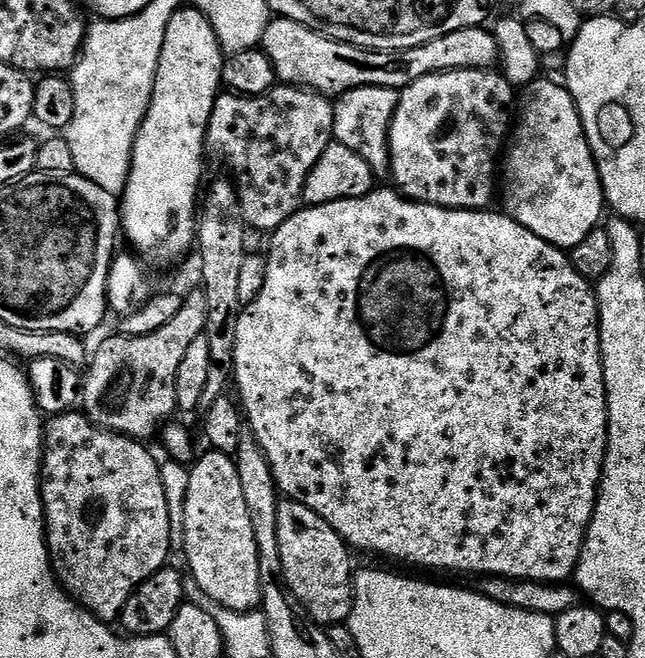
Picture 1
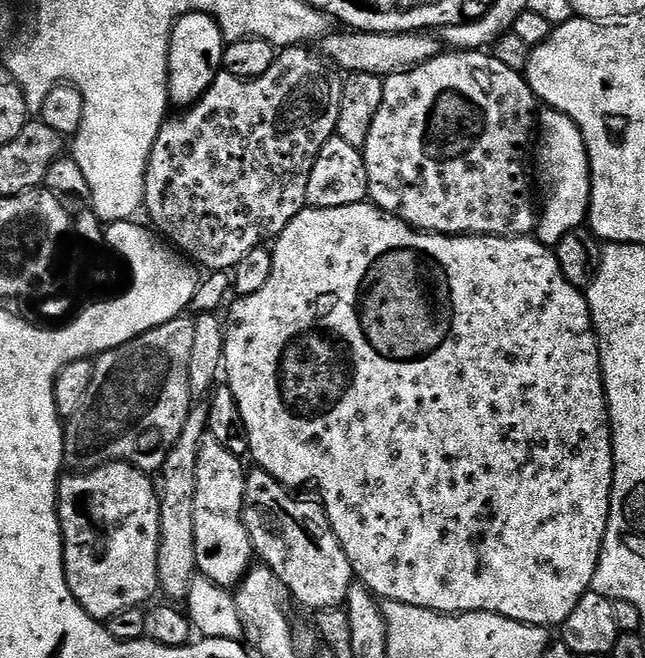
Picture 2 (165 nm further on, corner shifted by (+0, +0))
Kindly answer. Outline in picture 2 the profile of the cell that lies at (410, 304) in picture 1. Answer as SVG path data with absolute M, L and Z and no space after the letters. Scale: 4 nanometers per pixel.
M365 202L365 203L362 203L362 204L355 204L355 205L354 205L354 206L338 206L338 210L322 210L322 209L321 209L321 208L310 208L310 207L307 207L307 206L305 206L305 208L303 208L303 209L302 209L302 210L301 210L301 211L300 211L300 213L298 213L298 215L296 215L296 217L295 217L295 218L294 218L294 219L293 219L293 220L291 220L291 222L290 222L290 223L288 223L288 225L287 225L287 226L286 226L286 227L284 227L284 228L283 228L283 230L281 230L281 231L280 231L280 235L279 235L279 236L277 236L277 237L275 237L275 240L274 240L274 247L273 247L273 248L272 248L272 261L273 261L273 262L274 262L274 270L270 270L270 279L268 279L268 281L267 281L267 282L266 282L266 286L262 286L262 290L258 290L258 294L250 294L250 295L249 295L249 296L241 296L241 297L239 297L239 298L236 298L236 299L233 299L233 301L234 301L234 302L233 302L233 304L232 304L232 309L230 309L230 310L229 310L229 312L228 312L228 320L227 320L227 316L226 316L226 323L225 323L225 324L224 324L224 362L223 362L223 365L222 365L222 372L223 372L223 375L224 375L224 376L225 376L225 377L226 377L226 376L227 376L227 375L228 375L228 380L226 380L226 386L227 386L227 387L228 387L228 389L230 389L230 390L231 390L231 391L232 391L232 393L233 393L233 394L234 394L234 402L238 402L238 410L242 410L242 422L243 422L243 423L244 423L244 434L245 434L245 436L247 436L247 438L248 438L248 451L249 451L249 453L250 453L250 456L251 456L251 459L253 459L253 458L254 458L254 459L256 459L256 460L257 460L257 462L258 462L258 463L260 463L260 464L257 464L257 465L259 465L259 467L260 467L260 468L261 468L261 469L263 469L263 471L265 471L265 472L268 472L268 473L269 473L269 474L270 474L270 475L271 475L271 476L273 476L273 478L274 478L274 479L276 479L276 480L277 480L277 482L278 482L278 483L280 483L280 484L283 484L283 485L284 485L284 487L285 487L285 488L287 488L287 489L289 489L289 490L297 490L297 489L296 489L296 488L300 488L300 487L302 487L302 486L303 486L303 484L316 484L316 488L317 488L317 490L318 490L318 491L320 491L320 497L318 497L318 500L319 500L319 503L320 503L320 504L321 504L321 505L322 505L322 507L323 507L323 509L324 509L324 512L325 512L325 513L326 513L326 515L328 515L328 521L329 521L329 522L330 522L330 526L331 526L331 527L332 527L332 529L333 529L333 530L334 530L334 534L335 534L335 535L336 535L336 537L337 537L337 538L338 538L338 542L339 542L339 543L340 543L340 545L341 545L341 546L342 546L342 550L346 550L346 558L350 558L350 566L351 566L351 567L352 567L352 571L353 571L353 573L354 573L354 576L355 576L355 579L356 579L356 580L357 580L357 581L359 581L359 583L361 583L361 584L365 584L365 585L366 585L366 587L368 587L368 589L369 589L369 590L371 590L371 591L372 591L372 592L373 592L373 593L374 593L374 595L376 595L376 597L378 597L378 598L379 598L379 599L380 599L380 600L381 600L381 601L386 601L386 600L394 600L394 601L396 601L396 602L406 602L406 604L407 604L407 605L408 605L408 606L418 606L418 607L419 607L419 608L425 608L425 609L426 609L426 610L434 610L434 611L435 611L435 612L446 612L446 613L449 613L449 614L455 614L455 613L458 613L458 612L493 612L493 613L494 613L494 614L498 614L498 615L499 615L499 616L501 616L501 617L502 617L502 618L510 618L510 619L511 619L511 620L513 620L513 621L514 621L514 622L522 622L522 623L523 623L523 624L533 624L533 625L534 625L534 626L538 626L538 627L539 627L539 628L547 628L547 629L549 629L549 630L552 630L552 629L555 629L555 628L556 628L556 627L557 627L557 626L559 626L559 625L561 625L561 624L564 624L564 623L565 623L565 622L566 622L566 618L570 618L570 610L574 610L574 606L578 606L578 602L579 602L579 601L580 601L580 600L581 600L581 598L583 598L583 597L584 597L584 596L585 596L585 595L586 595L586 593L587 593L587 592L588 592L588 591L590 591L590 589L591 589L591 587L592 587L592 579L593 579L593 578L594 578L594 570L595 570L595 569L596 569L596 567L597 567L597 566L598 566L598 558L599 558L599 557L600 557L600 547L602 547L602 545L603 545L603 544L604 544L604 535L605 535L605 534L606 534L606 526L607 526L607 525L608 525L608 511L609 511L609 510L610 510L610 498L611 498L611 497L612 497L612 425L611 425L611 423L610 423L610 421L609 421L609 418L608 418L608 399L606 399L606 398L605 398L605 397L604 397L604 375L603 375L603 374L602 374L602 370L601 370L601 369L600 369L600 343L598 343L598 341L597 341L597 340L596 340L596 333L595 333L595 332L593 332L593 330L592 330L592 315L591 315L591 314L590 314L590 310L589 310L589 309L588 309L588 297L587 297L587 295L585 295L585 293L584 293L584 292L583 292L583 291L581 291L581 289L579 289L579 288L576 288L576 287L575 287L575 286L574 286L574 285L573 285L573 284L571 284L571 283L570 283L570 282L566 282L566 278L565 278L565 277L564 277L564 275L563 275L563 274L562 274L562 270L561 270L561 269L560 269L560 267L559 267L559 266L558 266L558 258L557 258L557 257L556 257L556 254L555 254L555 251L553 251L553 249L552 249L552 248L551 248L551 247L549 247L549 245L547 245L547 244L541 244L541 243L540 243L540 241L539 241L539 240L537 240L537 239L535 239L535 238L533 238L533 237L532 237L532 236L443 236L443 235L442 235L442 234L438 234L438 233L437 233L437 232L421 232L421 231L419 231L419 230L417 230L417 229L414 229L414 228L411 228L411 226L410 226L410 225L408 225L408 224L407 224L407 222L405 222L405 221L404 221L404 220L400 220L400 219L399 219L399 218L397 218L397 217L396 217L396 216L389 216L389 215L388 215L388 213L387 213L387 212L384 212L384 211L383 211L383 210L381 210L381 209L380 209L380 208L377 208L377 207L376 207L376 205L375 205L375 204L373 204L373 203L371 203L371 202Z

